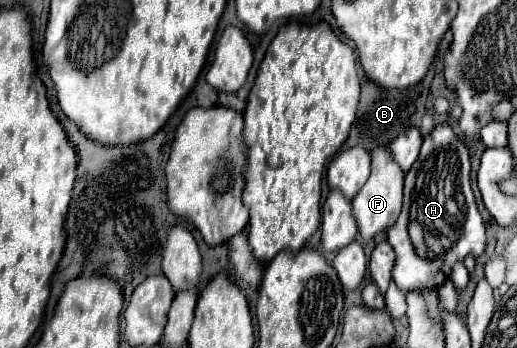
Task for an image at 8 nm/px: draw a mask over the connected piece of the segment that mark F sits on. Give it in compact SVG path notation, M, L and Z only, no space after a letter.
M374 148L370 154L372 154L370 178L352 200L354 218L358 222L358 232L364 240L372 240L378 232L388 230L398 220L400 210L402 210L402 188L404 188L404 172L394 162L390 150Z

